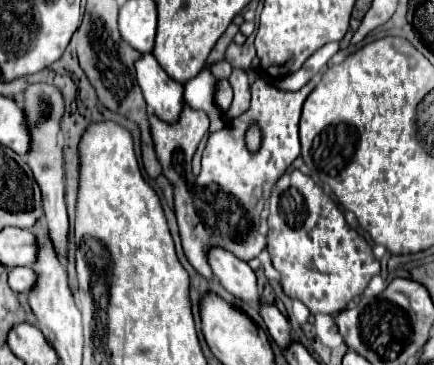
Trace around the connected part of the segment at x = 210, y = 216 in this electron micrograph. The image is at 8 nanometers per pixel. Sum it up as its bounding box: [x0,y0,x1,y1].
[149,77,317,279]

